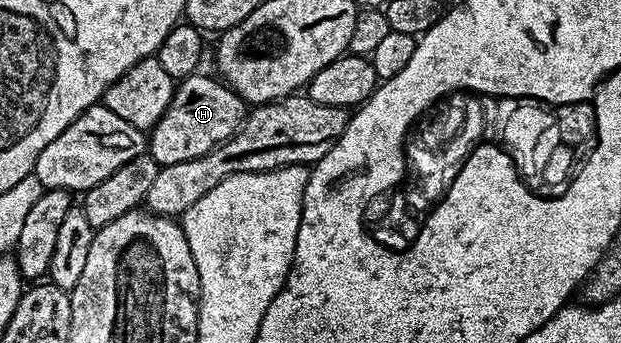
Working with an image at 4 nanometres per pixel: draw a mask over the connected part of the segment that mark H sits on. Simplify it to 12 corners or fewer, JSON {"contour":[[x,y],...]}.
{"contour":[[218,78],[176,86],[149,132],[160,167],[207,155],[238,131],[245,104]]}

